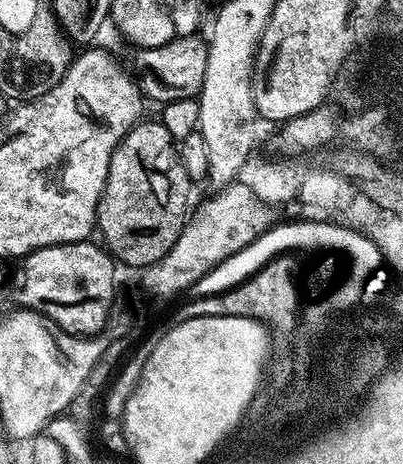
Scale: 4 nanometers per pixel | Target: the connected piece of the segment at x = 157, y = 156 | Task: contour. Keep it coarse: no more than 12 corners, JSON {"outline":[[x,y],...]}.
{"outline":[[159,120],[128,131],[97,228],[123,265],[177,243],[192,180]]}

